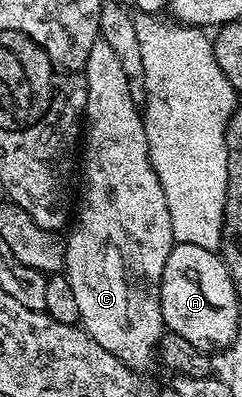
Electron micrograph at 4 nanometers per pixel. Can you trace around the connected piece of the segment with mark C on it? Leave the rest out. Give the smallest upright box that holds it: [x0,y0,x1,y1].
[64,41,174,373]

